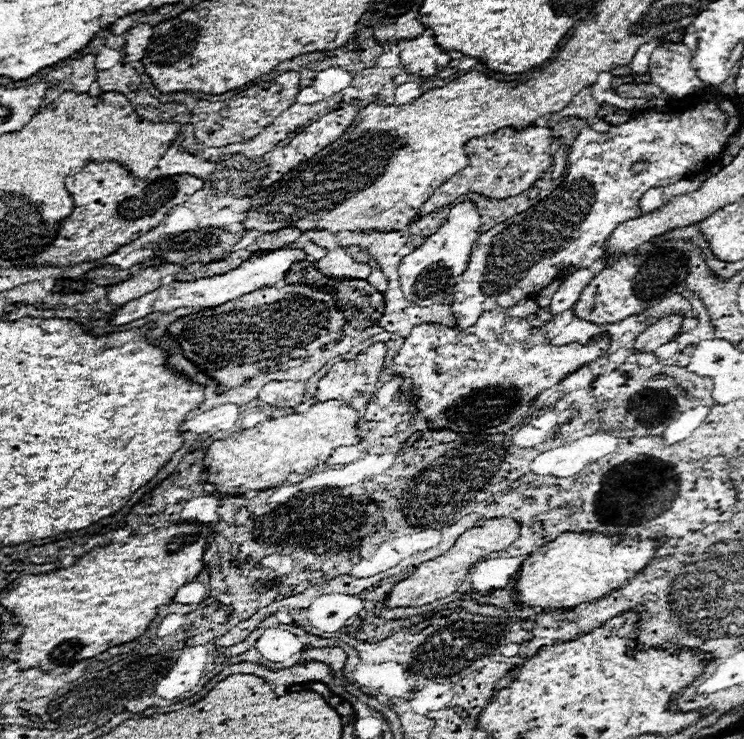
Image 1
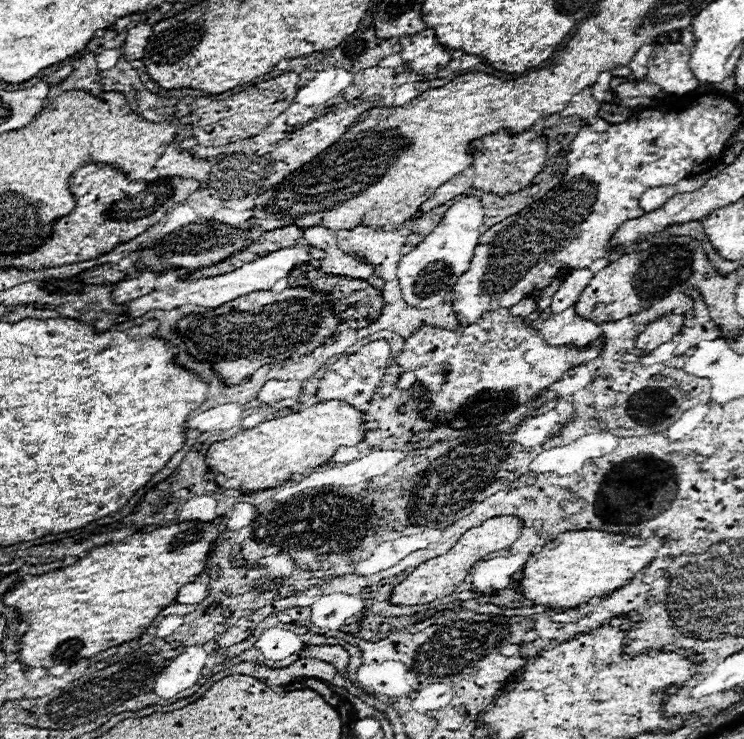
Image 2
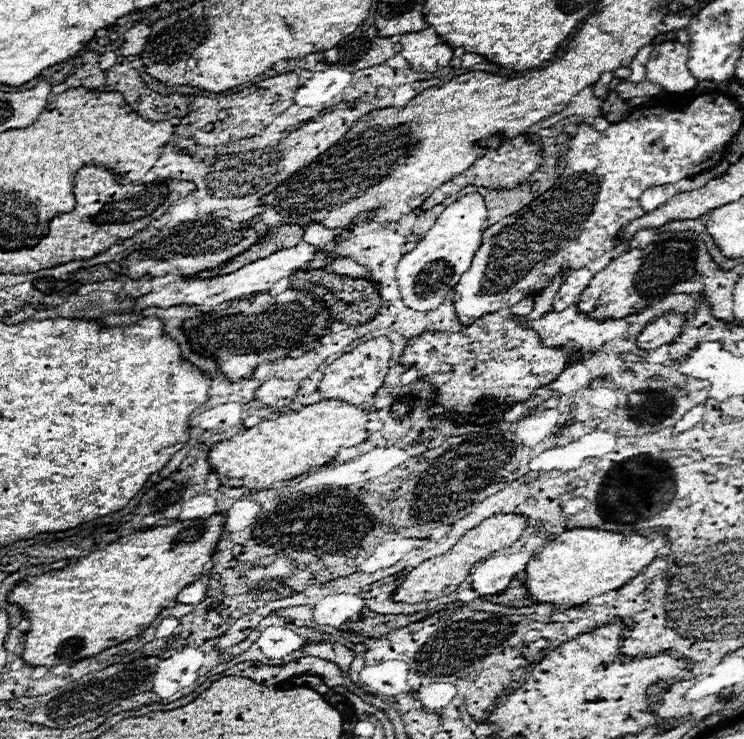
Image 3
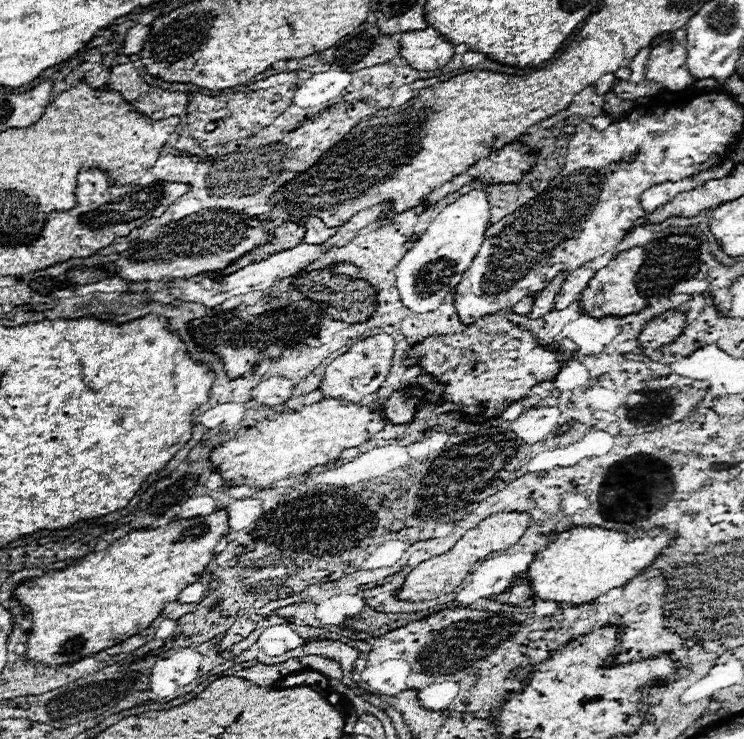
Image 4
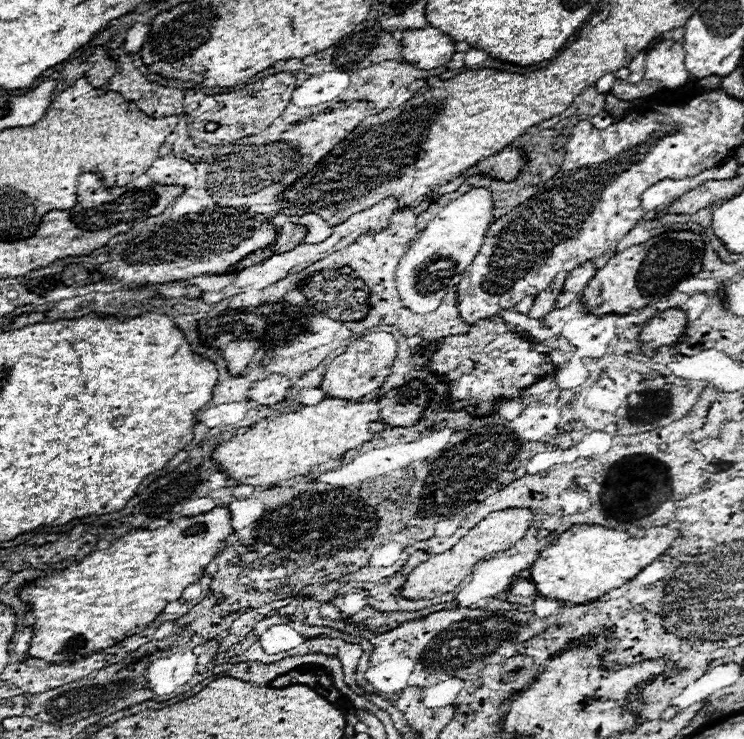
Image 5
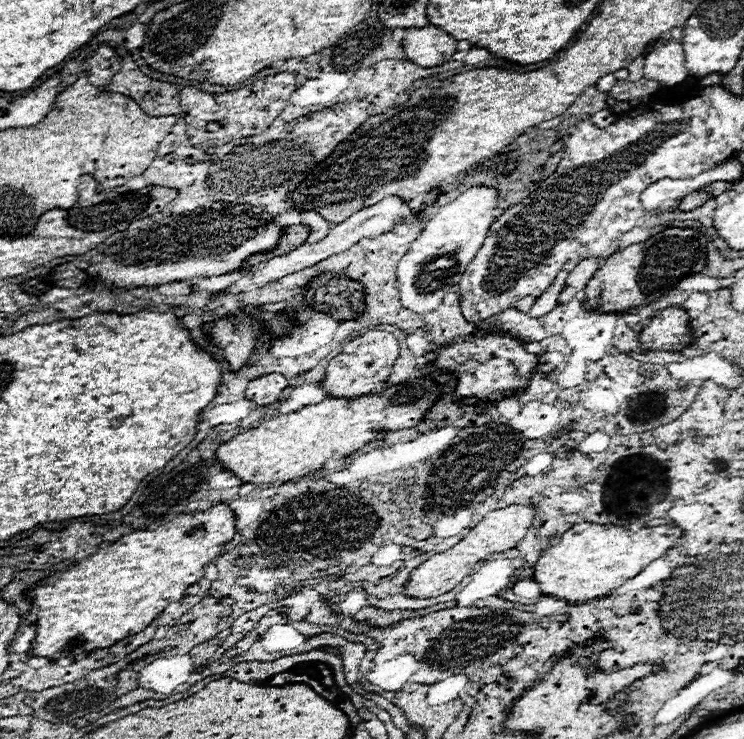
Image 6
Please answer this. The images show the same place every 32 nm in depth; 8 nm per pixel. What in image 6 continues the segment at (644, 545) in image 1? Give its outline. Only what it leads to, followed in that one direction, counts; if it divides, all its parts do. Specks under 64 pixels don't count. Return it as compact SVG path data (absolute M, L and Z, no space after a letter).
M576 524L566 530L558 542L554 542L548 550L544 550L534 564L534 582L538 582L544 596L556 596L570 604L588 602L592 598L600 598L614 588L620 588L624 580L634 578L640 570L644 570L650 562L664 556L668 548L682 536L682 530L670 524L640 528L638 532L630 532L618 526L602 526L602 524Z

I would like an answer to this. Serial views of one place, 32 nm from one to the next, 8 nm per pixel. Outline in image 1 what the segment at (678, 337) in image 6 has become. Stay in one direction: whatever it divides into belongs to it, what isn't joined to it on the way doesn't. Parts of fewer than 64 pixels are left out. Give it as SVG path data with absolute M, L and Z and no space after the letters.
M672 314L672 316L658 320L656 324L648 326L642 334L638 334L638 338L634 340L634 348L638 352L654 352L656 348L670 342L680 332L682 320L684 320L684 316L678 316L678 314Z

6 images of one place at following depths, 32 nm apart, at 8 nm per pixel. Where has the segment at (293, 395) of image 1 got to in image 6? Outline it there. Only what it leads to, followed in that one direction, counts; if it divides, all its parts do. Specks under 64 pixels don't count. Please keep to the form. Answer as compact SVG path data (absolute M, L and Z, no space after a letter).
M268 374L264 378L256 378L248 384L246 398L254 400L260 406L270 406L284 396L284 390L290 386L290 380L282 374Z

